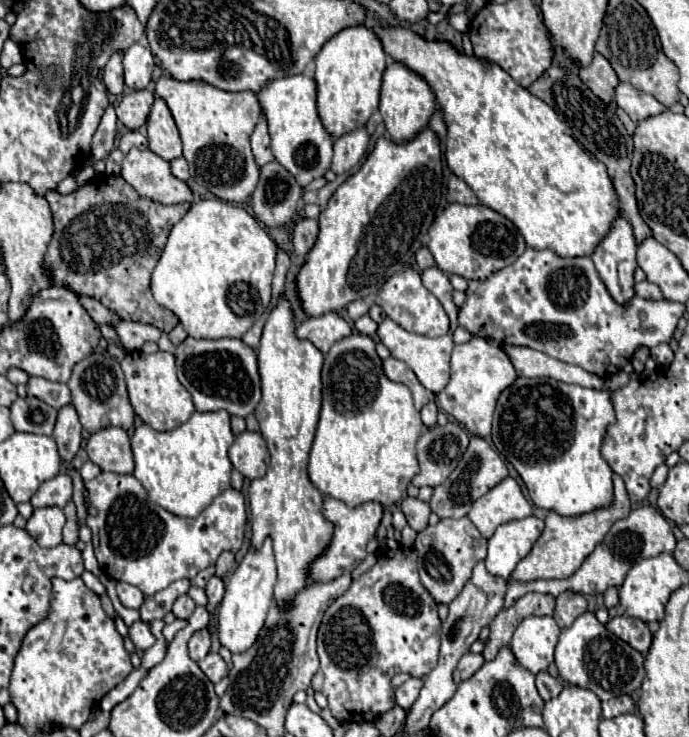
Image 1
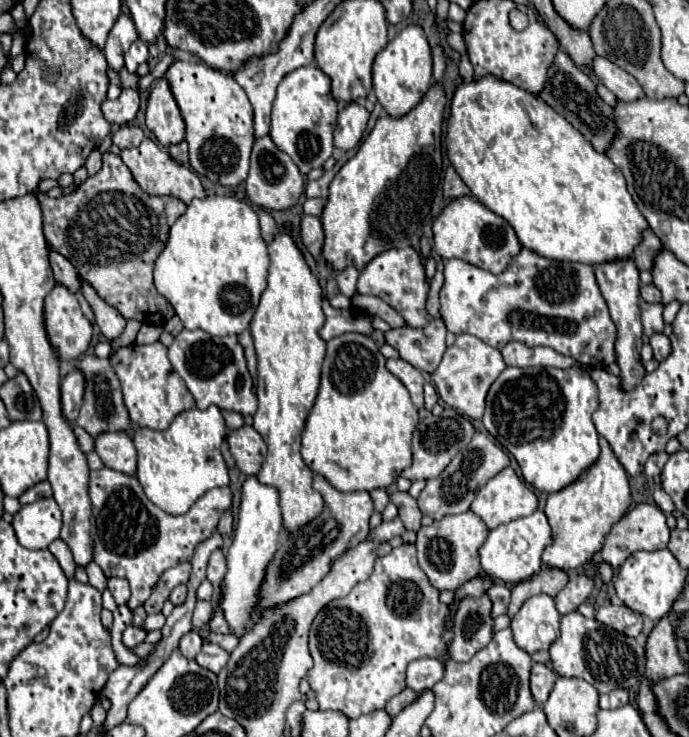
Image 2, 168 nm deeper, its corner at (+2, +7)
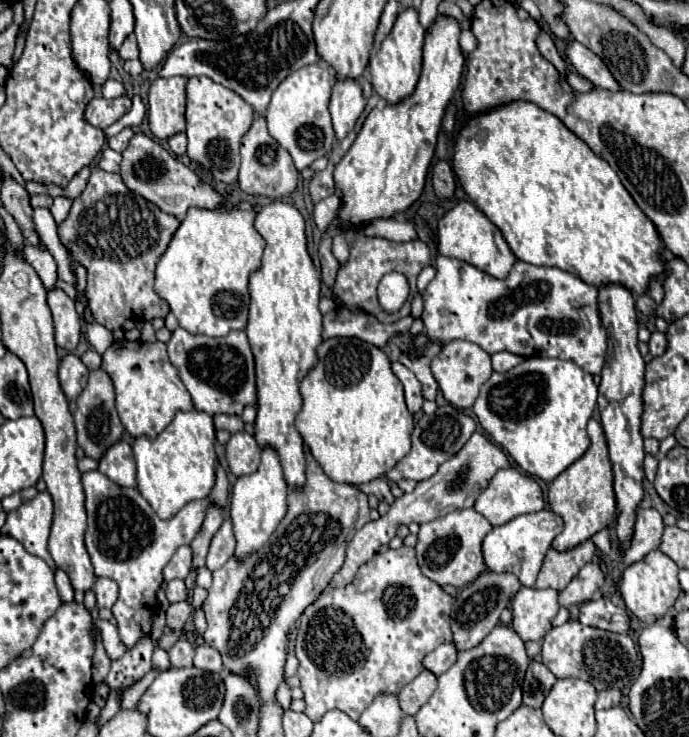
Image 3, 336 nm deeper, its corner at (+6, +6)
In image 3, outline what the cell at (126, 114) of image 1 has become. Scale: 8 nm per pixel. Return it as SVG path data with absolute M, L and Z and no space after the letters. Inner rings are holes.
M97 96L97 98L93 98L87 104L85 118L93 126L105 130L113 122L117 122L129 108L131 108L131 98L129 96L119 96L119 98L113 98L113 100L107 100L107 98Z

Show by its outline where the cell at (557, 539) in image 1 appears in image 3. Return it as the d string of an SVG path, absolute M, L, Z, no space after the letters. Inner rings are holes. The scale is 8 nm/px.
M591 418L587 432L591 438L591 448L549 484L547 494L549 508L565 522L563 532L553 540L551 546L557 548L557 552L567 552L569 548L575 548L577 544L589 540L593 534L605 530L617 514L617 498L613 492L613 470L609 464L609 450L601 422L597 418Z

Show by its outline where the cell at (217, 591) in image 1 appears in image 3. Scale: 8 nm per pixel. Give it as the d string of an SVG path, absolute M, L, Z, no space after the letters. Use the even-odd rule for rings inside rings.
M227 518L211 540L209 554L207 554L207 568L211 572L221 568L221 564L225 564L233 556L233 552L235 552L235 536L233 536L233 528L231 528L231 520Z

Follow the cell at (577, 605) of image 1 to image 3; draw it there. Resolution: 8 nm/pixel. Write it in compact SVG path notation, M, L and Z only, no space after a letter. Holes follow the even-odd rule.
M585 564L579 574L569 582L569 586L559 592L559 606L573 606L587 602L597 588L601 588L605 582L605 576L597 564Z

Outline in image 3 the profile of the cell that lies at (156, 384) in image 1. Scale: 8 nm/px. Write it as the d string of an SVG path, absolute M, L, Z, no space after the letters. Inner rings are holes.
M113 342L103 354L101 368L109 374L115 384L117 412L131 436L155 438L179 410L191 410L193 402L177 376L177 370L167 358L167 348L163 342Z

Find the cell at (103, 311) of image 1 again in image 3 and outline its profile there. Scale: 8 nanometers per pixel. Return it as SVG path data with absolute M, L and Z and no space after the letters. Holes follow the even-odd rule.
M9 174L3 176L3 190L1 190L1 200L5 210L15 218L21 234L23 234L23 246L37 246L41 244L41 238L35 230L33 222L33 208L29 204L29 192L19 186Z

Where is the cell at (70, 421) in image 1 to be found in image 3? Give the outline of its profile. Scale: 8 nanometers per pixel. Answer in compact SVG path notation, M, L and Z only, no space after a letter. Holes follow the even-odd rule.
M67 354L59 364L59 382L67 400L77 400L87 384L89 370L75 354Z

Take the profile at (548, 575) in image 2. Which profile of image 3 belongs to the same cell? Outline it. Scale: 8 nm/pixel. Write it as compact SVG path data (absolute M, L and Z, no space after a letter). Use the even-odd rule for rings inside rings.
M587 540L567 552L549 550L545 554L545 562L537 576L537 588L553 588L553 590L561 592L571 582L571 578L587 562L591 562L593 554L595 554L595 544L591 540Z

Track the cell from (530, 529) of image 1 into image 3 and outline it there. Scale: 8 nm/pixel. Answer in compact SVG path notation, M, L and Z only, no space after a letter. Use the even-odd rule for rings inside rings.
M539 510L533 514L523 514L509 520L503 526L495 526L483 540L483 558L489 572L511 572L519 578L523 586L533 586L537 572L543 564L545 552L549 550L555 536L563 530L563 520L551 510Z

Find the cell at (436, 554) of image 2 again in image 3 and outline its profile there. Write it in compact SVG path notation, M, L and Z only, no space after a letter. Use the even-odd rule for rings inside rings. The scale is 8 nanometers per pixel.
M473 508L451 512L443 518L437 518L433 522L421 524L419 540L417 540L417 564L421 572L437 582L439 586L451 584L455 588L471 584L483 570L483 556L481 556L481 542L491 530L491 524Z

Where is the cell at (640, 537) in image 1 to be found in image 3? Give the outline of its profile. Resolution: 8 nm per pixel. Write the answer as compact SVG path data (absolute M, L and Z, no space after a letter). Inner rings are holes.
M655 508L637 510L633 536L629 540L629 548L621 552L623 564L629 566L633 562L643 560L651 550L657 550L663 536L663 520Z

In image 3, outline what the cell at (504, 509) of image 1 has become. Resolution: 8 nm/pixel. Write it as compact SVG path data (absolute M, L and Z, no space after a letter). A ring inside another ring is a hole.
M503 468L501 472L497 472L489 482L489 486L485 488L485 492L481 492L481 496L475 500L475 510L483 514L491 526L501 526L513 520L515 516L539 512L541 508L543 508L543 492L539 484L531 476L521 474L515 468Z

